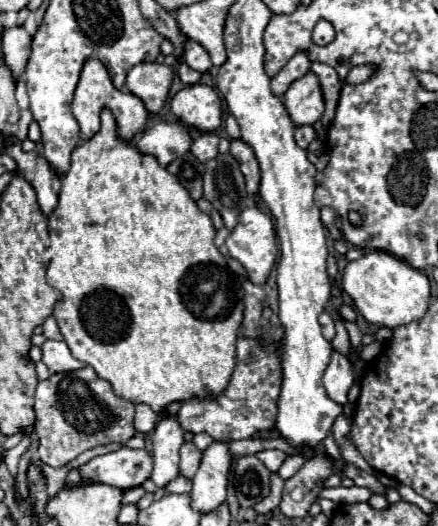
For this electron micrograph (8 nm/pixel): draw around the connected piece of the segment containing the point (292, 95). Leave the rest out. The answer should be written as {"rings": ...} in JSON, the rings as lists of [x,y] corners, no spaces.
{"rings":[[[313,71],[293,81],[287,93],[283,95],[283,101],[295,125],[313,125],[321,119],[325,111],[321,85],[317,83],[317,75],[313,75]]]}

